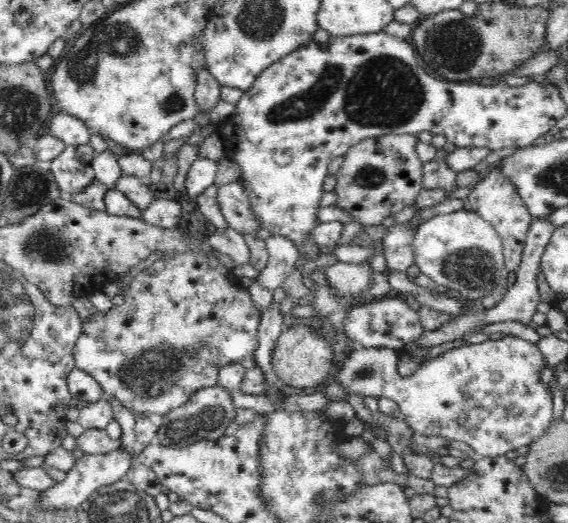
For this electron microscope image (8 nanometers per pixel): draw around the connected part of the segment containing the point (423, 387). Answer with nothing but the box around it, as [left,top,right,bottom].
[336,335,552,457]

